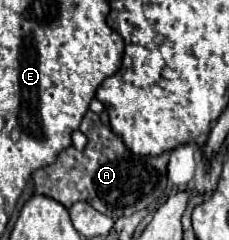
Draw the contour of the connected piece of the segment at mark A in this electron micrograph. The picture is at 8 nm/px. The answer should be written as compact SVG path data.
M87 111L81 127L79 127L89 143L83 151L77 151L75 147L67 147L61 151L55 163L37 169L33 173L33 183L35 183L35 193L47 195L65 207L71 207L77 201L87 201L91 203L97 211L119 219L119 217L129 217L153 203L167 187L167 161L169 153L161 153L157 157L143 157L143 155L133 155L125 147L119 135L111 131L109 125L101 121L101 117L93 111Z

